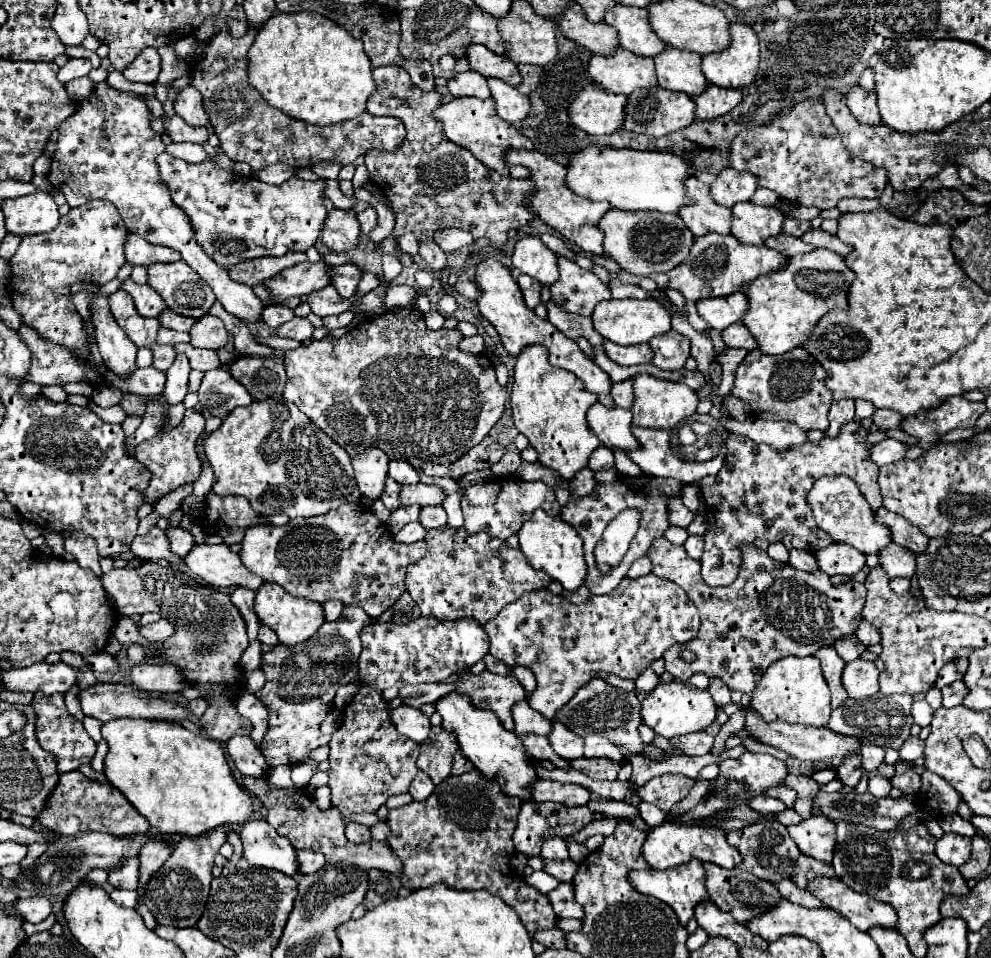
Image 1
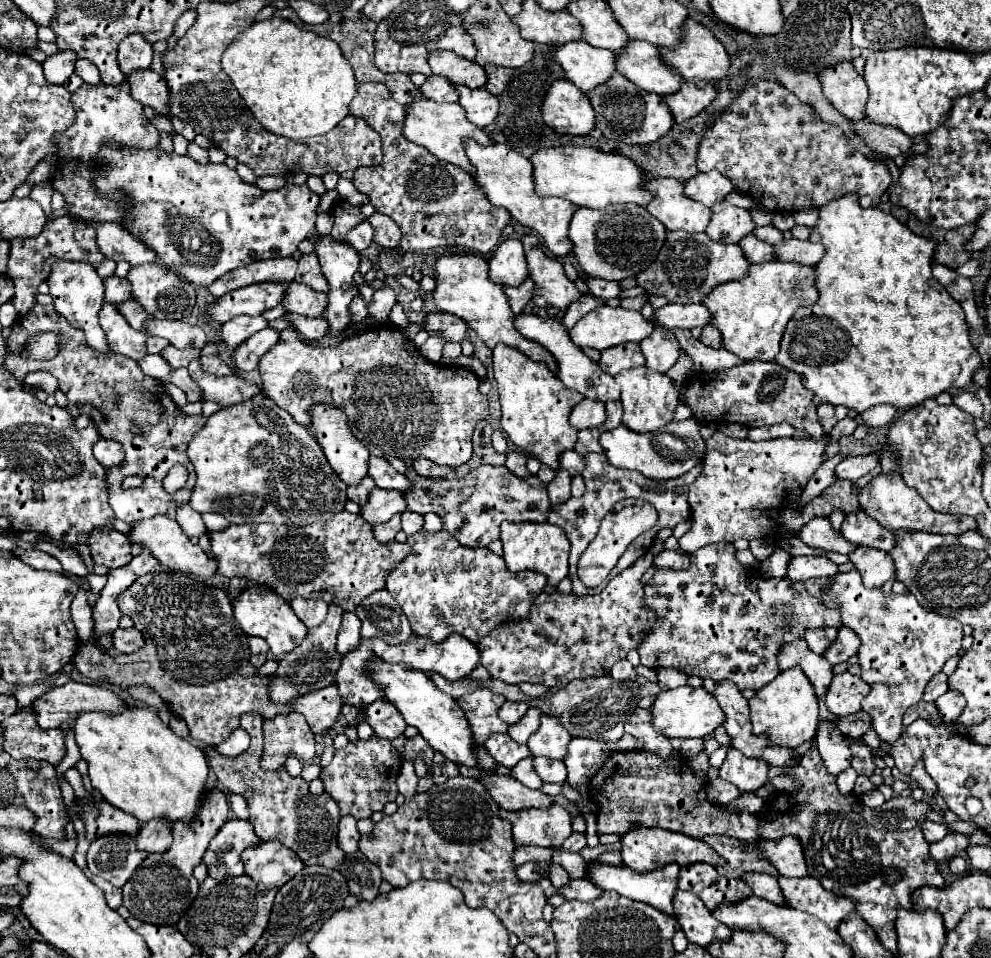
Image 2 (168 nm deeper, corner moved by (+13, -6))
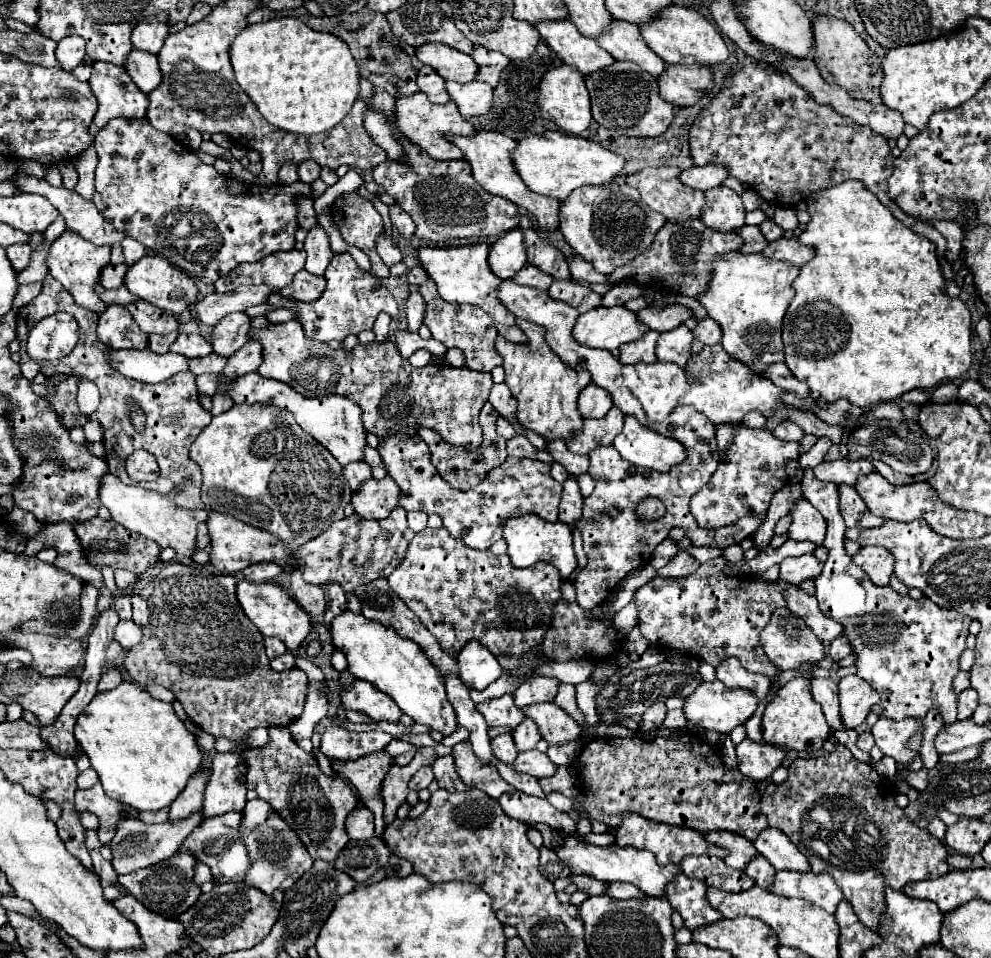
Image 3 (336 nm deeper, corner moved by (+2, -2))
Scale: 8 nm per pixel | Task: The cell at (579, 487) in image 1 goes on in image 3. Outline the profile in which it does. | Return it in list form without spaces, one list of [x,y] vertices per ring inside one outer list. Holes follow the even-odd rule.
[[[570,476],[566,482],[564,482],[564,492],[562,492],[562,502],[560,502],[560,516],[558,520],[562,524],[568,524],[568,526],[574,526],[580,516],[582,516],[582,494],[580,494],[580,488],[578,488],[578,482],[574,476]]]

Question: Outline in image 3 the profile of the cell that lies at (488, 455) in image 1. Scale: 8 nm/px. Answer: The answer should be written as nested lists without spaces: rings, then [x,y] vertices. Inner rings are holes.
[[[486,402],[482,406],[482,412],[480,412],[480,428],[482,428],[482,446],[478,450],[468,450],[464,446],[454,446],[446,440],[442,440],[442,436],[432,430],[432,428],[424,428],[420,426],[418,428],[418,436],[430,446],[430,452],[432,452],[432,462],[434,466],[438,468],[438,472],[442,474],[442,478],[452,486],[452,488],[458,488],[458,490],[470,490],[474,488],[476,484],[480,484],[486,474],[498,466],[504,464],[506,460],[506,440],[502,436],[496,434],[496,418],[498,418],[498,412],[494,410],[494,406],[490,402]]]

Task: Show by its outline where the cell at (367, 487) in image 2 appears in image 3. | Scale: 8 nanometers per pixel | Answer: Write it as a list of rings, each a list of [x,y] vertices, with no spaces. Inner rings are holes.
[[[350,462],[342,470],[344,470],[344,476],[352,490],[358,490],[358,486],[362,486],[362,482],[366,482],[366,478],[372,478],[370,466],[366,466],[366,462]]]

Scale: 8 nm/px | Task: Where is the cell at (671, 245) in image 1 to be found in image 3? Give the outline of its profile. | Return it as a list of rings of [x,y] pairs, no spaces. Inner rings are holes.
[[[616,176],[602,186],[582,186],[560,204],[560,232],[564,240],[600,274],[610,274],[616,266],[646,250],[666,222],[662,214],[642,202],[638,190],[624,184],[624,176]]]

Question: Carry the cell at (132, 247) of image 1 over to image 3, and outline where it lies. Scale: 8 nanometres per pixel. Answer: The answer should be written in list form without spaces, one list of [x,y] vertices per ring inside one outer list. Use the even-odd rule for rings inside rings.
[[[14,174],[10,180],[14,182],[16,190],[20,190],[20,192],[40,194],[40,196],[48,198],[48,202],[64,216],[66,228],[70,228],[70,230],[82,234],[82,238],[90,240],[92,244],[98,244],[98,246],[108,244],[108,246],[112,246],[112,244],[116,244],[116,242],[122,242],[122,238],[126,238],[126,234],[118,234],[118,232],[114,230],[114,226],[110,226],[110,224],[102,218],[102,214],[98,214],[98,210],[96,210],[96,206],[94,206],[92,202],[84,200],[84,198],[82,198],[80,194],[76,194],[74,190],[66,190],[64,186],[54,188],[54,186],[50,186],[46,180],[36,180],[34,176],[28,176],[28,174]]]

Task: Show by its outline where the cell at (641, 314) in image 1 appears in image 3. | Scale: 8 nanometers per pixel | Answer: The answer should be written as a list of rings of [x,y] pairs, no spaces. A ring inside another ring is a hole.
[[[624,306],[594,308],[576,318],[572,336],[590,348],[614,350],[622,344],[642,338],[648,326],[640,324],[636,314]]]

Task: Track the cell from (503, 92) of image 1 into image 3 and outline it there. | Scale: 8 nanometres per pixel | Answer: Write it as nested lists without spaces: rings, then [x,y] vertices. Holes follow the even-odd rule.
[[[478,80],[468,82],[468,84],[446,82],[446,90],[450,94],[450,100],[458,106],[458,112],[464,118],[482,116],[482,114],[486,114],[486,110],[490,110],[492,86],[486,86]]]

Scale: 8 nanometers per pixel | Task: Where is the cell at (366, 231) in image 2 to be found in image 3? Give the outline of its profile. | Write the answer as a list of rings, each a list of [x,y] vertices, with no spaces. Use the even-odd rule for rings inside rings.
[[[386,234],[378,240],[378,254],[380,254],[380,258],[384,260],[386,266],[394,266],[402,260],[402,252],[390,242],[390,238]]]

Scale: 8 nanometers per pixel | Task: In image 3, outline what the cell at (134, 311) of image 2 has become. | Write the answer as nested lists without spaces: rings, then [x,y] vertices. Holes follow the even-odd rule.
[[[96,286],[94,288],[94,292],[100,296],[100,300],[102,302],[106,302],[106,304],[120,304],[120,306],[128,306],[130,302],[134,302],[136,298],[124,288],[124,286],[120,286],[120,288],[116,288],[116,290],[106,290],[106,288],[102,288],[102,286]]]

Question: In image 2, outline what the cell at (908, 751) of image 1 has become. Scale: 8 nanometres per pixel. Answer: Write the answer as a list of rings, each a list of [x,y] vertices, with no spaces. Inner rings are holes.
[[[856,569],[839,572],[831,578],[831,582],[831,588],[821,594],[823,602],[827,602],[827,606],[841,606],[843,626],[851,628],[861,638],[861,678],[871,686],[871,692],[863,698],[861,708],[871,714],[873,728],[881,742],[893,744],[901,736],[901,720],[905,710],[921,700],[923,688],[931,676],[941,672],[943,664],[959,652],[963,626],[957,620],[927,612],[909,592],[885,594],[881,588],[865,590],[861,574]]]

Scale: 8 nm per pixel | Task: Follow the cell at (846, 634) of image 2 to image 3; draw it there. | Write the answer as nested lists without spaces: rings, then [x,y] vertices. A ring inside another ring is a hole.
[[[836,636],[836,638],[830,642],[828,654],[830,654],[830,658],[832,658],[834,662],[850,656],[850,644],[848,644],[848,640],[846,640],[844,636]]]

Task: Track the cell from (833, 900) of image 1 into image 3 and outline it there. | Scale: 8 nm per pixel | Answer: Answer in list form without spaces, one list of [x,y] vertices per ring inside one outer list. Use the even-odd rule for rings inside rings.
[[[778,870],[772,886],[768,888],[776,896],[794,896],[804,898],[826,912],[834,912],[838,902],[842,900],[842,892],[838,890],[834,878],[830,874],[812,874],[812,872],[790,872]]]

